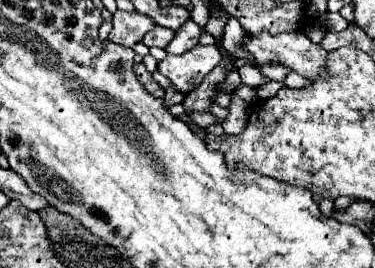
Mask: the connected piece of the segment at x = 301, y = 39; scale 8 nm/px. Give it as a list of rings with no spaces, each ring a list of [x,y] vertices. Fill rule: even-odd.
[[[262,32],[260,36],[246,38],[246,50],[254,54],[258,66],[266,62],[280,62],[310,80],[320,80],[320,76],[328,76],[328,52],[320,44],[310,42],[304,34],[272,36],[268,32]]]

